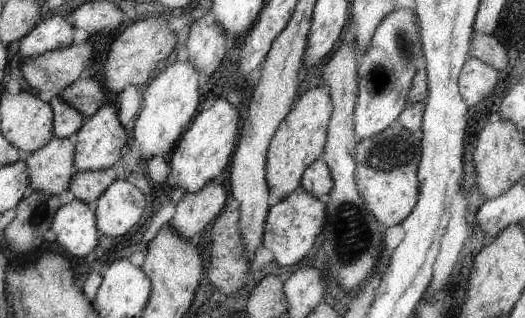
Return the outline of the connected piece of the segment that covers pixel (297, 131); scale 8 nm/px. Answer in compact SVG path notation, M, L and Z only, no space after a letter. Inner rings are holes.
M323 85L306 91L292 104L289 114L273 135L266 154L266 176L271 193L271 207L300 190L306 168L324 154L325 136L329 136L327 124L330 124L331 112L334 112L331 99Z

